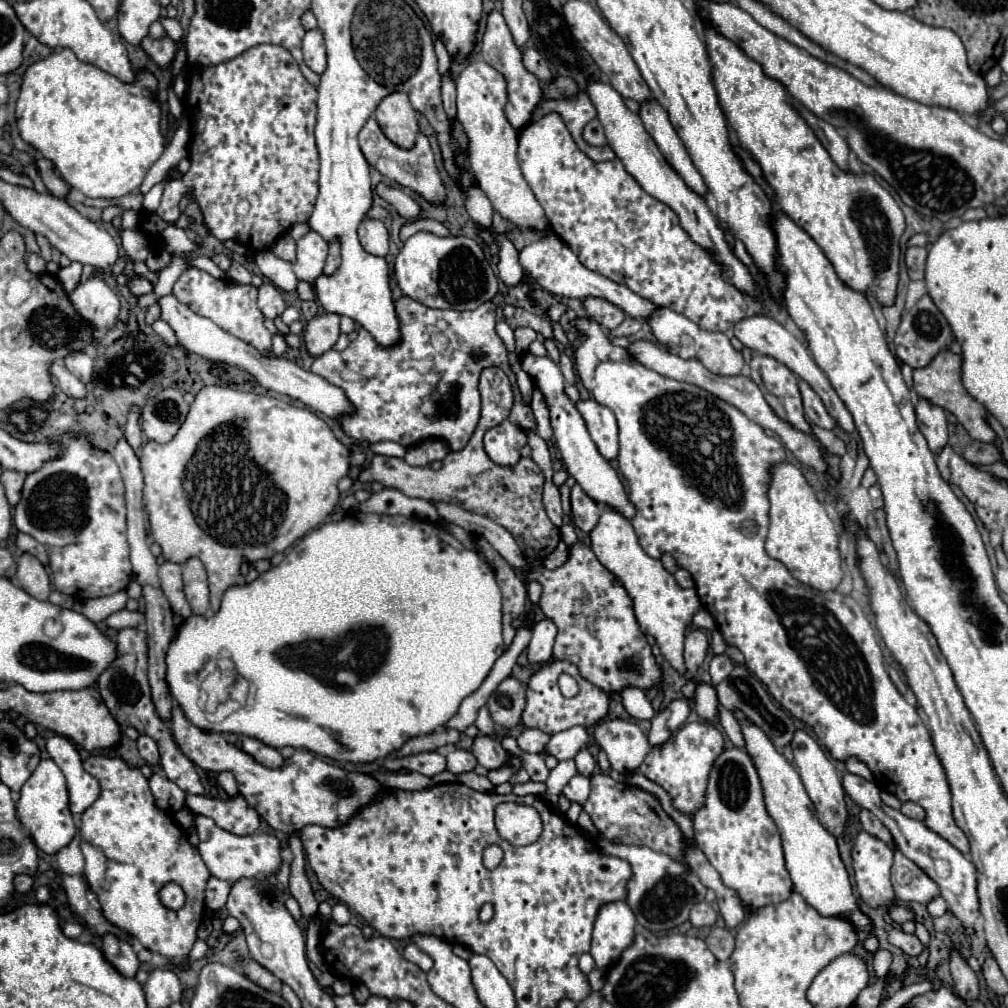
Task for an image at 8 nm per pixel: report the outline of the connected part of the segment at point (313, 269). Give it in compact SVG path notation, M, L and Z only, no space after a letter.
M308 231L302 239L298 239L294 273L300 281L314 283L322 275L322 267L328 255L328 243L316 233Z

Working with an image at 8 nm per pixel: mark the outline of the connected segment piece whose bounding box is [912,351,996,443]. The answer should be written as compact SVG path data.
M940 351L926 367L920 367L920 369L914 369L912 373L914 377L914 389L916 389L916 395L920 399L926 399L930 401L932 405L938 405L950 413L956 415L956 419L964 425L964 429L970 433L972 439L976 441L994 441L996 433L992 431L992 427L988 425L988 419L986 419L986 409L982 405L978 405L978 401L974 401L962 387L962 359L960 355L952 353L952 351Z

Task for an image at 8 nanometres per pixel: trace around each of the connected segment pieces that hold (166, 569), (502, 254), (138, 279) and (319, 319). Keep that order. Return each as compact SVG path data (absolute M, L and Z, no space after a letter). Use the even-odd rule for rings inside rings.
M162 563L160 569L158 569L158 577L160 577L160 585L162 585L162 591L164 595L168 597L174 613L182 615L184 619L192 615L190 611L190 605L184 597L184 591L182 591L182 567L178 563Z
M492 233L492 237L494 237L494 243L498 245L498 257L500 257L500 261L498 261L498 277L508 287L514 287L524 277L524 271L522 271L522 267L518 263L518 251L504 233Z
M132 275L130 281L128 281L128 289L130 289L130 295L134 295L136 299L140 299L142 295L148 295L154 291L154 285L142 277L142 275Z
M334 313L316 315L314 319L308 321L304 329L304 347L312 357L320 357L334 347L340 335L338 323L340 323L340 317Z

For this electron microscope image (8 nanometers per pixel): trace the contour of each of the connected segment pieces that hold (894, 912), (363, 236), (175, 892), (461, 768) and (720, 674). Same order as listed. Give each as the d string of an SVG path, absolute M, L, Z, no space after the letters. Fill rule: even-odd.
M892 907L892 909L890 909L890 917L892 917L892 921L894 921L896 925L902 925L902 923L910 921L914 915L912 915L912 911L906 909L906 907Z
M364 219L358 227L358 237L360 243L364 247L364 251L384 257L388 253L388 231L384 227L382 221L374 221L374 219Z
M166 883L166 885L160 889L160 901L162 901L162 905L168 907L168 909L180 909L180 907L184 905L186 897L184 897L184 891L182 891L180 885L176 885L176 883Z
M456 749L452 753L446 755L448 759L448 771L458 775L458 773L466 773L466 771L472 771L476 767L476 757L470 753L470 751L464 751L464 749Z
M716 655L712 661L710 661L710 677L712 677L712 683L718 685L722 679L726 679L734 669L734 663L726 657L726 655Z

